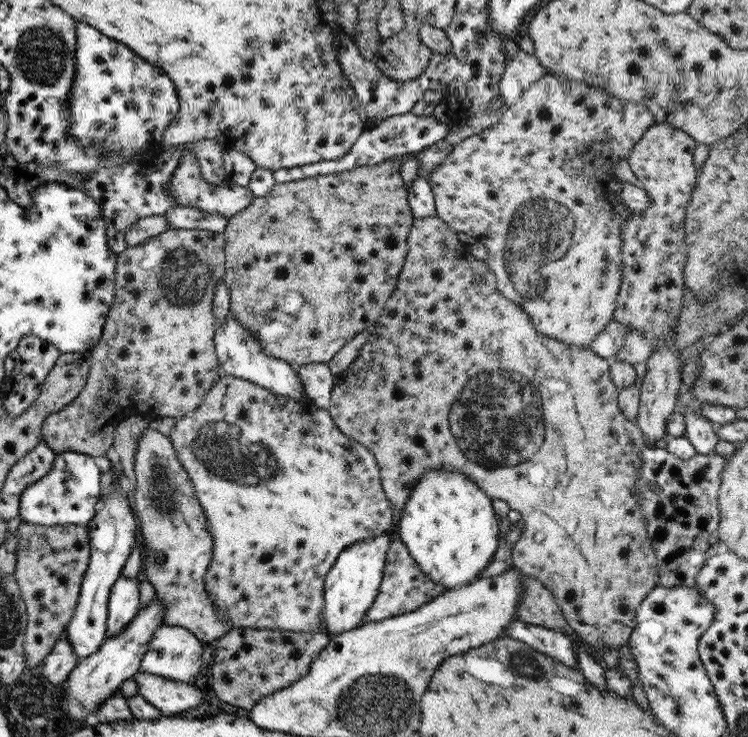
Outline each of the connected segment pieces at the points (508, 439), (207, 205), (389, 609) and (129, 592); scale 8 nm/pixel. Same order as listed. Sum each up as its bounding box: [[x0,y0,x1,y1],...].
[[326,215,658,655],[167,152,254,220],[363,540,443,623],[106,574,140,635]]

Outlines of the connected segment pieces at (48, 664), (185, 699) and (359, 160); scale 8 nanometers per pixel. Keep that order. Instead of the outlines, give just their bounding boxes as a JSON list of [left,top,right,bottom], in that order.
[[41,629,77,686],[132,672,203,716],[272,112,449,184]]

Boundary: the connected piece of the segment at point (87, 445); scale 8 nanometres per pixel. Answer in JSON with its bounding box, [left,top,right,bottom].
[40,228,224,462]

